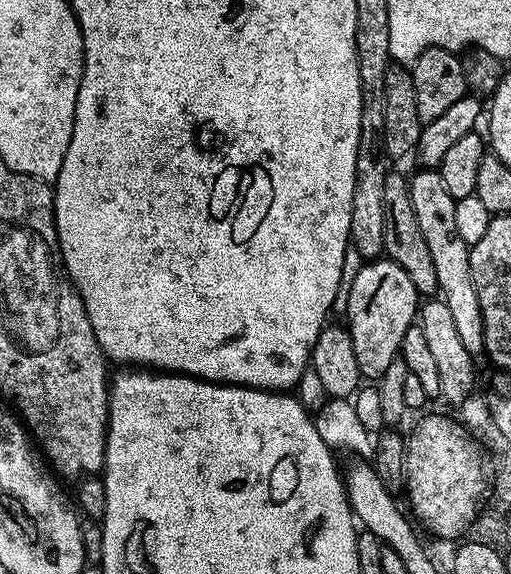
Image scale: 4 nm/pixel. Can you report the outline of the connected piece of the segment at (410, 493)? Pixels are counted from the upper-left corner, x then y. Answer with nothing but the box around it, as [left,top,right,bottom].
[405,414,489,539]

